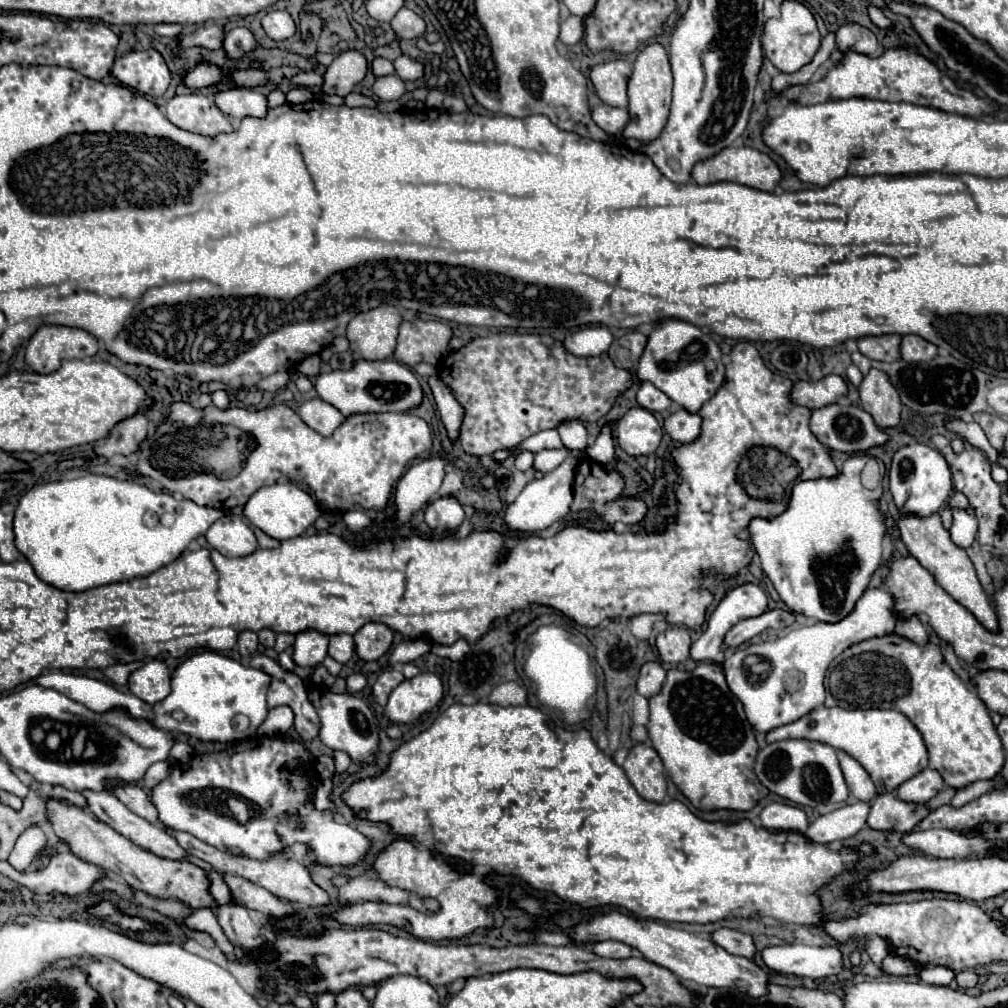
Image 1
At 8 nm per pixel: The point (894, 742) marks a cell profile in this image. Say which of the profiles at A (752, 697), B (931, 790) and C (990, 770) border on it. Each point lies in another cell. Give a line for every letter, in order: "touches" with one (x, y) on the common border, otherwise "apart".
A: touches (795, 719)
B: touches (910, 777)
C: touches (890, 709)

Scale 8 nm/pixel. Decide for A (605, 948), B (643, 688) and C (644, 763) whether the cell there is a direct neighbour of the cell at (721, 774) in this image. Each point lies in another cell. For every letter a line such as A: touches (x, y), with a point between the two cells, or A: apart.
A: apart
B: touches (662, 685)
C: touches (660, 758)

